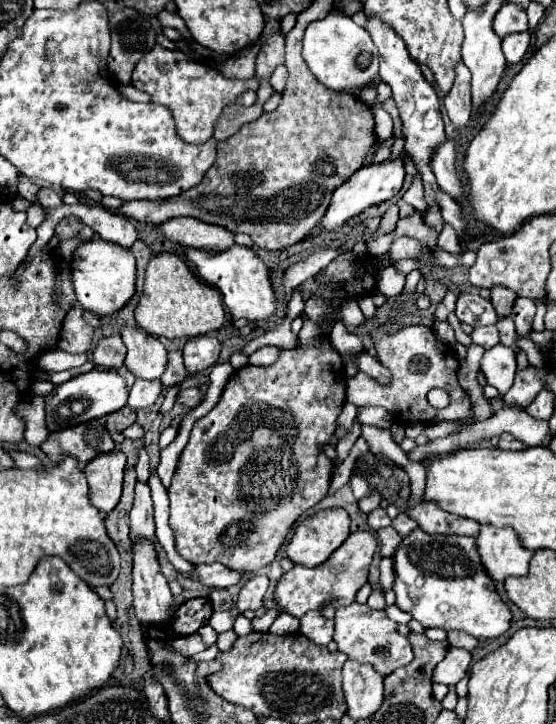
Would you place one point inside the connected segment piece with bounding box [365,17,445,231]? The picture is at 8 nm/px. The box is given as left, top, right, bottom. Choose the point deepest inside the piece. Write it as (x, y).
(418, 104)

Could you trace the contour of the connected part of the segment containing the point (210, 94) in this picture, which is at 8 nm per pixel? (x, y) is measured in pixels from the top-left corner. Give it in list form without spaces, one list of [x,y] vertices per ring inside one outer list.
[[[155,45],[153,51],[145,53],[143,59],[133,69],[131,85],[151,97],[151,103],[165,105],[173,119],[177,135],[185,143],[205,143],[213,137],[213,127],[217,119],[221,117],[223,109],[227,105],[233,105],[235,99],[247,91],[257,87],[255,79],[229,79],[221,75],[221,71],[197,63],[191,57],[187,57],[181,51],[163,49],[161,45]]]

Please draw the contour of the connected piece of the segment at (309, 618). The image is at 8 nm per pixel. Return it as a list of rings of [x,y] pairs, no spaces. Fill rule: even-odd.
[[[307,613],[301,617],[301,629],[305,637],[309,637],[315,645],[329,645],[333,639],[333,621],[321,617],[319,613]]]

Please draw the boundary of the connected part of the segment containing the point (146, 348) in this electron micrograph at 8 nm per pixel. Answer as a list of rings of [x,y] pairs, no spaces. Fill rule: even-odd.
[[[121,325],[121,339],[125,343],[127,359],[125,365],[135,377],[159,379],[165,371],[167,351],[157,337],[129,325]]]

